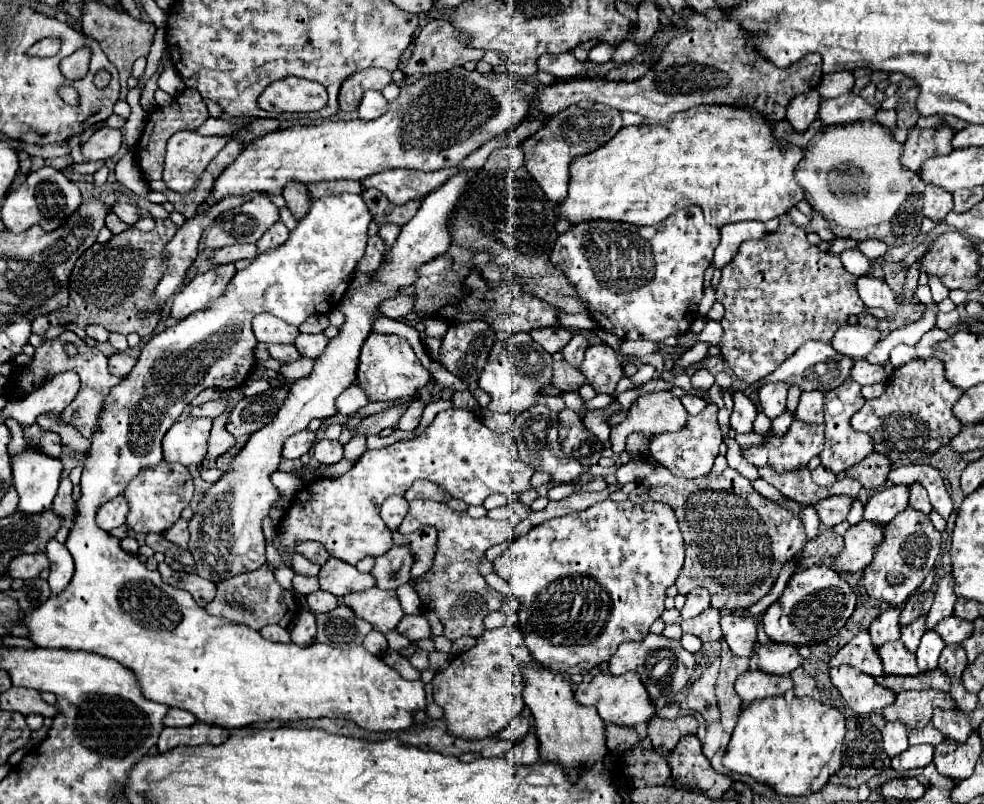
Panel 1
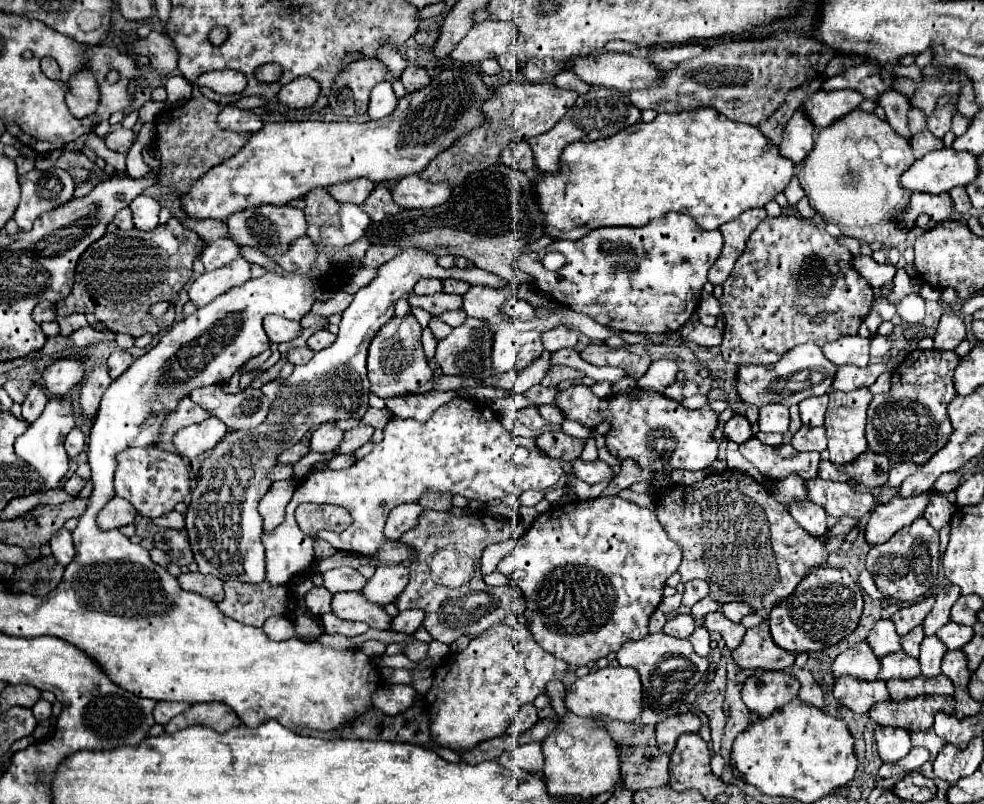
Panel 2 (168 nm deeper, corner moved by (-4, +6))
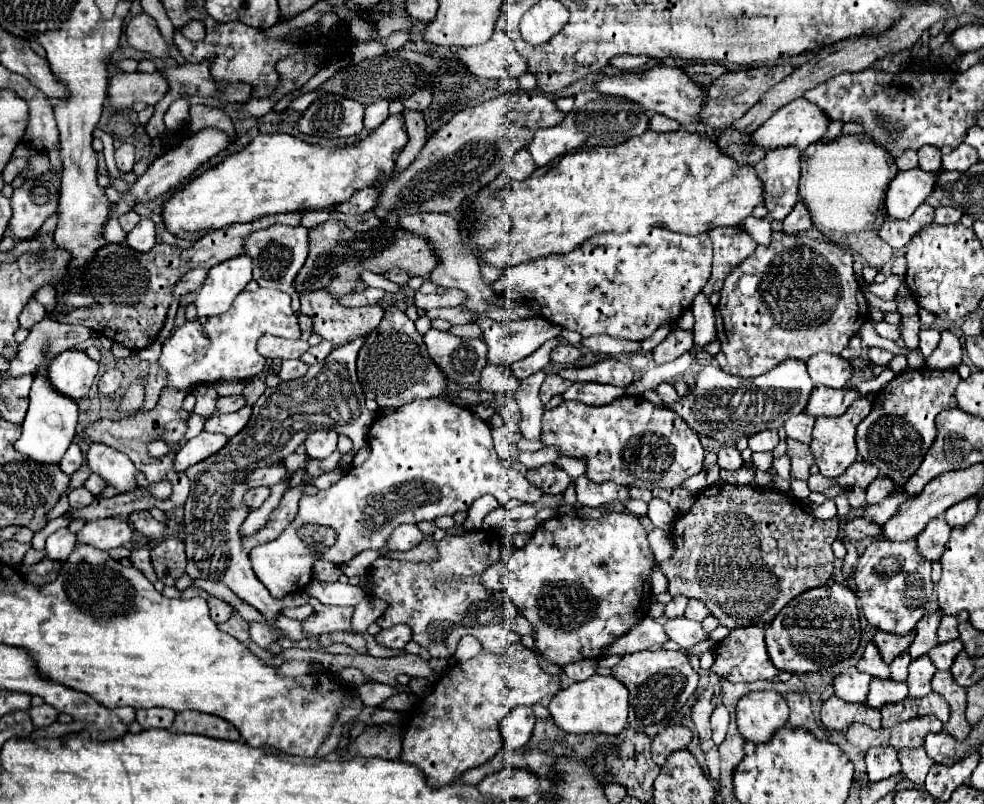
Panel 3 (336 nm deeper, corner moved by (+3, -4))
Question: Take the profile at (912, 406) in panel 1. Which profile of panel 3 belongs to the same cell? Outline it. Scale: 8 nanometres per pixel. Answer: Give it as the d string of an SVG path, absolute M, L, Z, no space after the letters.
M955 368L949 370L905 370L899 372L879 394L873 398L873 408L865 420L861 420L855 440L861 458L879 468L881 476L895 480L895 484L903 486L913 472L921 466L927 450L937 438L935 416L941 410L955 408L957 400L953 398L953 390L959 384L961 376Z

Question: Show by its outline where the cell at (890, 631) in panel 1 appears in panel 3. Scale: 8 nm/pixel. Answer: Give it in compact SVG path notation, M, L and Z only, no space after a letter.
M869 642L865 652L863 652L863 658L857 662L857 670L861 672L867 672L871 676L877 676L877 678L889 678L889 666L881 660L881 654L879 654L879 648L875 646L875 642Z

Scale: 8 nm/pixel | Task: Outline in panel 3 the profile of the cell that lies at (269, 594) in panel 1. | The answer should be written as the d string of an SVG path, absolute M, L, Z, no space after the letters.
M233 608L231 618L229 618L227 622L219 624L219 628L221 628L223 632L231 634L233 638L237 638L239 642L247 642L247 640L249 640L249 622L247 622L247 620L243 620L243 618L241 618L241 614L239 614L235 608Z

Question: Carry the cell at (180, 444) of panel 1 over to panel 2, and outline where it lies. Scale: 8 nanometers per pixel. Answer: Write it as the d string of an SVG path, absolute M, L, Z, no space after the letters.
M206 418L200 424L192 424L176 432L174 436L174 446L178 448L180 454L186 458L196 458L208 450L212 450L224 436L228 428L224 422L216 418Z

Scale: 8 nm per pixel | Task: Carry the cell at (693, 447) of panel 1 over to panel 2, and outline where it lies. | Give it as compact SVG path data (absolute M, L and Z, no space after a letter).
M580 384L562 390L556 396L554 406L562 410L564 418L576 420L586 428L592 428L592 424L608 422L610 430L604 434L608 452L618 460L630 458L644 470L706 470L718 454L718 444L712 440L712 432L718 426L718 414L712 412L710 406L702 410L688 410L664 394L640 388L624 394L614 394L610 398L598 398L590 392L588 386Z

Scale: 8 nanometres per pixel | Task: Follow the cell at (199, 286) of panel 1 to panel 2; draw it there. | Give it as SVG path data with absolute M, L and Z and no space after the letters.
M240 256L232 260L228 266L222 266L214 272L206 272L200 278L196 278L194 284L190 286L188 296L196 306L204 306L216 300L220 294L228 292L228 288L244 284L248 278L250 278L250 262L246 262Z

